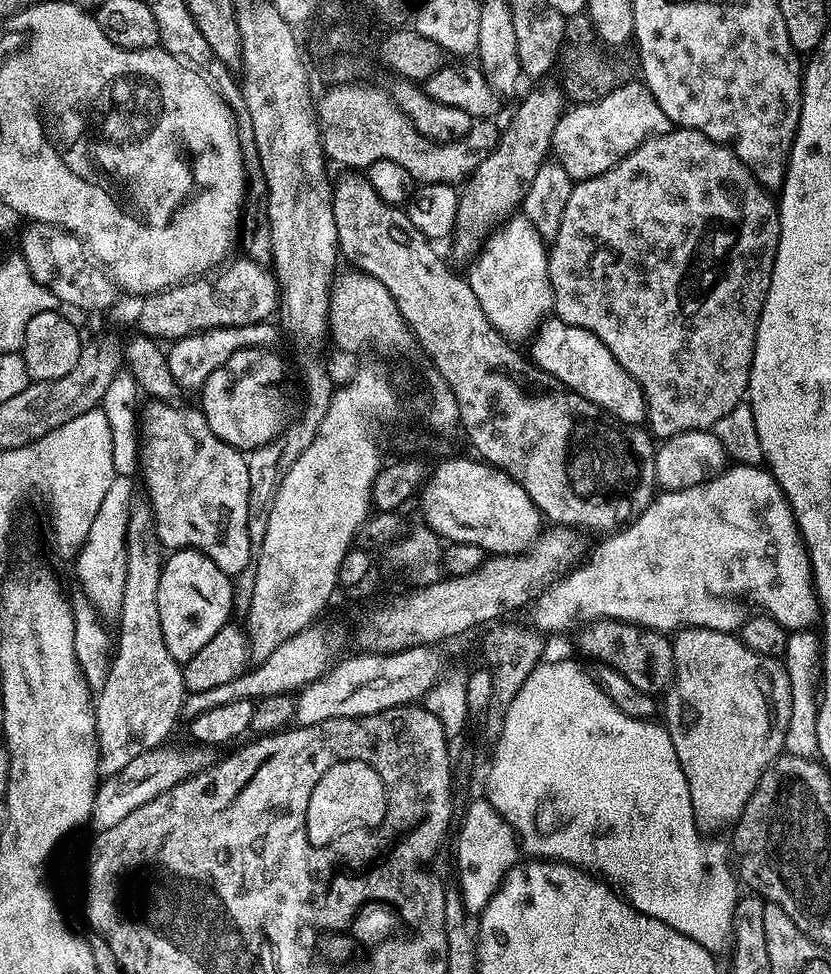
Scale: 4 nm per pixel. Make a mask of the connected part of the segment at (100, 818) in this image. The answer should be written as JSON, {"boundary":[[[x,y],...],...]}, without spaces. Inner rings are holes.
{"boundary":[[[163,744],[152,748],[126,764],[117,773],[107,775],[97,785],[92,819],[96,822],[106,822],[108,827],[118,826],[126,815],[136,810],[146,802],[152,801],[158,794],[164,793],[170,786],[176,785],[186,777],[193,776],[208,768],[214,762],[213,752],[205,745],[189,744],[190,746],[170,746]]]}

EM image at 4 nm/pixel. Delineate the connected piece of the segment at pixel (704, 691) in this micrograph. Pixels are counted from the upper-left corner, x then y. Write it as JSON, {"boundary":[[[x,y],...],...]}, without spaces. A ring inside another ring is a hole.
{"boundary":[[[681,627],[670,641],[672,676],[670,687],[663,697],[665,700],[662,700],[662,720],[686,774],[696,826],[701,833],[716,834],[719,828],[735,825],[762,774],[784,752],[784,735],[790,722],[792,701],[790,678],[777,657],[750,650],[740,641],[739,635],[731,632]]]}

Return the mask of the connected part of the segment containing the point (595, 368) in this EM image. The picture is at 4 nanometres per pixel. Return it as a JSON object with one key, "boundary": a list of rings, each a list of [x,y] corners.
{"boundary":[[[549,318],[536,330],[531,344],[532,363],[558,378],[560,385],[571,392],[577,392],[603,412],[609,412],[617,420],[621,420],[623,424],[640,426],[645,423],[648,403],[644,401],[642,386],[638,386],[638,382],[634,382],[634,378],[626,374],[626,370],[622,370],[618,358],[614,358],[614,354],[606,350],[606,346],[593,332],[567,324],[559,318]]]}

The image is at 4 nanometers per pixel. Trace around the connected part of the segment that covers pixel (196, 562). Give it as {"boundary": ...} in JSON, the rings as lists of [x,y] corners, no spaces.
{"boundary":[[[182,548],[163,561],[158,578],[158,619],[166,650],[177,664],[187,664],[218,630],[229,623],[232,612],[233,581],[206,554],[192,548]]]}

